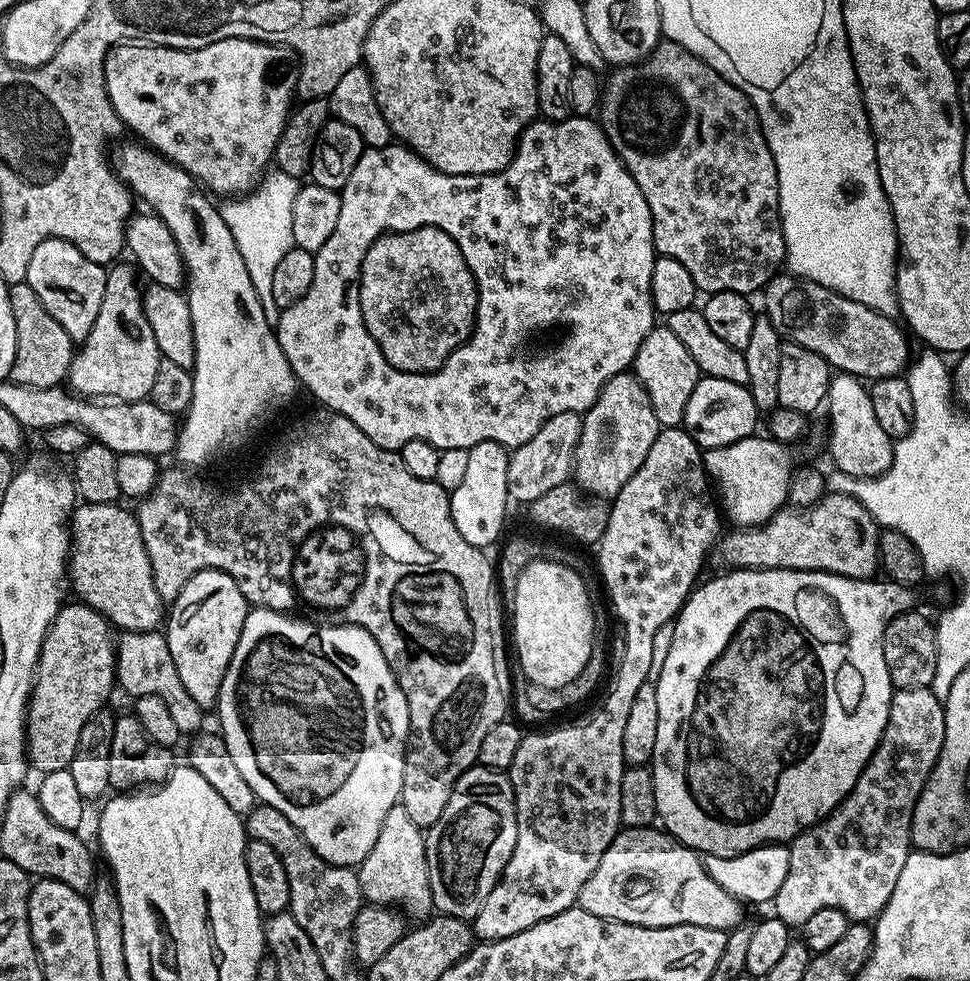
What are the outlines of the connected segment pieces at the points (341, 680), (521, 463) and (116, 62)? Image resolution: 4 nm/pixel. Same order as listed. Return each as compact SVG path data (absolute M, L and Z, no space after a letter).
M253 607L242 626L238 646L234 646L234 658L230 658L230 666L222 678L220 696L214 708L215 711L220 711L219 735L224 737L226 746L230 750L230 758L234 758L242 778L250 782L250 790L254 790L257 801L261 804L269 804L274 810L282 810L282 814L290 818L290 822L302 834L302 838L306 838L308 845L326 862L347 868L359 866L366 858L366 854L370 854L370 849L374 847L378 830L382 830L382 822L386 819L386 814L390 814L390 810L399 801L406 771L406 749L410 726L406 694L402 694L378 642L374 642L371 634L366 629L353 624L313 622L296 614Z
M578 412L554 414L544 421L543 426L522 446L511 449L506 470L506 486L509 497L524 506L531 505L533 500L542 498L546 490L565 483L572 476L572 459L580 437L582 416Z
M226 38L201 48L149 46L144 42L115 44L106 54L104 73L110 102L121 125L136 135L133 137L186 170L209 193L235 198L255 188L273 163L278 138L294 107L300 66L301 61L290 48Z

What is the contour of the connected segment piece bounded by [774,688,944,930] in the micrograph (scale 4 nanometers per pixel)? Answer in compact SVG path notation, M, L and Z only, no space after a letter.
M902 688L892 693L890 714L879 746L868 759L858 782L834 811L799 832L787 845L790 870L774 899L774 915L789 929L799 929L818 910L842 910L852 922L872 922L890 902L894 885L912 848L914 806L936 765L944 741L944 705L931 688Z

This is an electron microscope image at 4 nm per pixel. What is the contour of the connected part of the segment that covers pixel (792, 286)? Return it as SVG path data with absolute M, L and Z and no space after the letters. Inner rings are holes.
M791 274L773 276L764 285L763 296L763 315L768 316L770 322L774 322L774 330L778 330L780 337L787 343L806 346L806 350L814 350L814 354L821 356L828 363L828 367L837 373L849 372L851 376L859 376L861 381L873 382L899 376L909 367L907 344L907 340L910 340L909 333L899 323L896 325L891 315L875 312L862 302L854 302L826 286L818 286L818 282L804 280Z

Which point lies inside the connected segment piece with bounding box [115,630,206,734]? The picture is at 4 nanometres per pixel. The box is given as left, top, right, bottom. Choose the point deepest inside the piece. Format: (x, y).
(143, 665)

